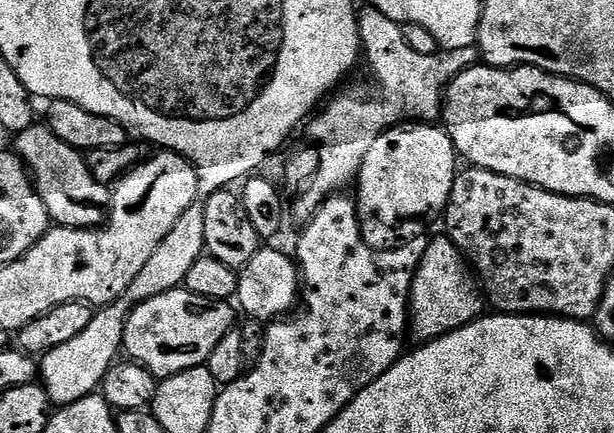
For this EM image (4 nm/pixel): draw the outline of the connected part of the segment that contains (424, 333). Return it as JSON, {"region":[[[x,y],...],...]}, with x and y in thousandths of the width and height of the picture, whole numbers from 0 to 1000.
{"region":[[[728,545],[704,554],[686,594],[668,688],[668,760],[681,788],[705,788],[785,732],[790,688],[749,575]]]}

